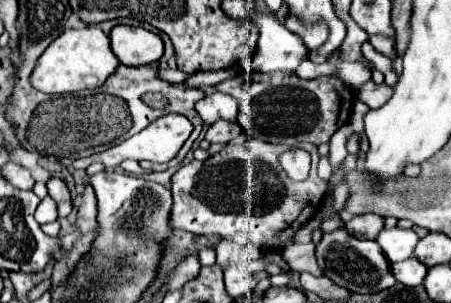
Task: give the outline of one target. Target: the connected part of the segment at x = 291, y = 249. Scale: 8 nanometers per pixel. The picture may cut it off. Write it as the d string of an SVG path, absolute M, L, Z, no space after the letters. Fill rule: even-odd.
M289 244L283 250L283 258L287 260L287 264L297 264L297 270L307 270L315 276L323 276L323 270L317 264L315 258L315 244Z

